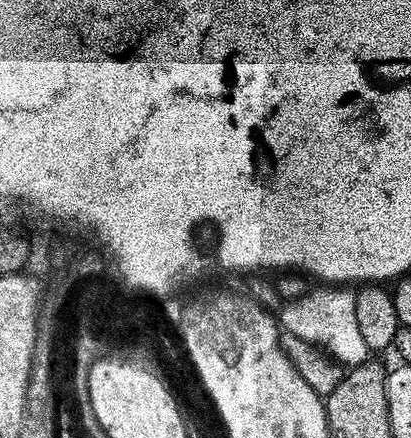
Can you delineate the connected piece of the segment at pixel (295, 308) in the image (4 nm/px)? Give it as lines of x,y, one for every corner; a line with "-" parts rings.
318,285
307,290
294,302
287,302
280,311
280,327
282,331
294,333
310,342
326,353
332,351
366,351
366,346
360,334
356,321
356,301
354,291
339,289
334,285

